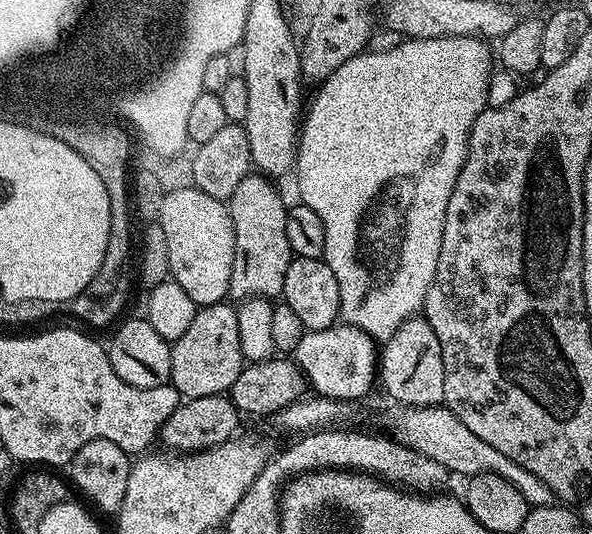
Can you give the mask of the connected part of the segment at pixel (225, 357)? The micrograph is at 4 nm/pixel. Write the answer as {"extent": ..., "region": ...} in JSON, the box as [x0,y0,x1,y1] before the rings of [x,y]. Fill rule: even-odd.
{"extent":[170,302,244,399],"region":[[[229,302],[199,307],[192,326],[170,349],[170,383],[186,399],[229,392],[240,377],[244,360],[240,353],[240,333],[236,329],[236,310]]]}

